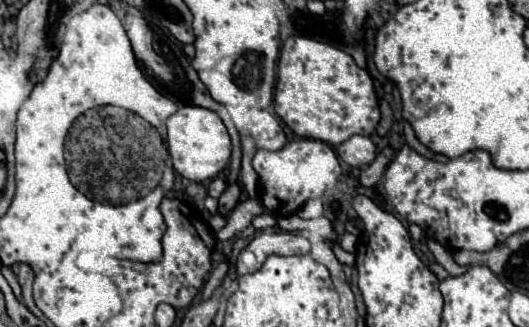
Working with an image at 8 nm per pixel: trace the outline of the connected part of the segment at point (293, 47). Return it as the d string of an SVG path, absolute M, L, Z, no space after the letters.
M290 36L282 44L274 110L294 134L334 146L354 134L370 136L380 120L380 106L378 96L374 94L372 76L358 68L350 54L304 36Z

